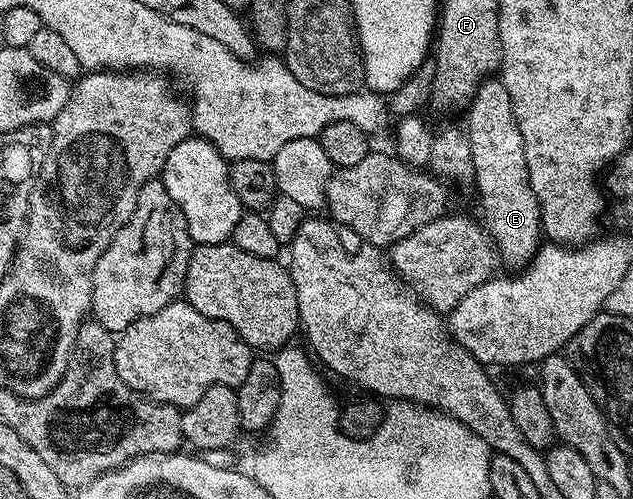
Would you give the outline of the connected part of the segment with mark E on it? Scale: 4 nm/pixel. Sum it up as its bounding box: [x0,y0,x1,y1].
[463,79,543,271]

